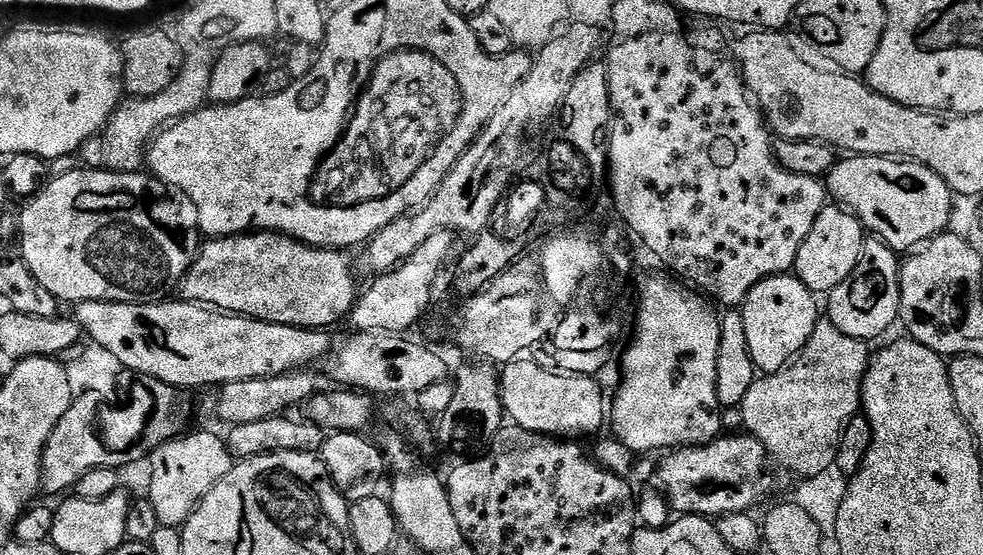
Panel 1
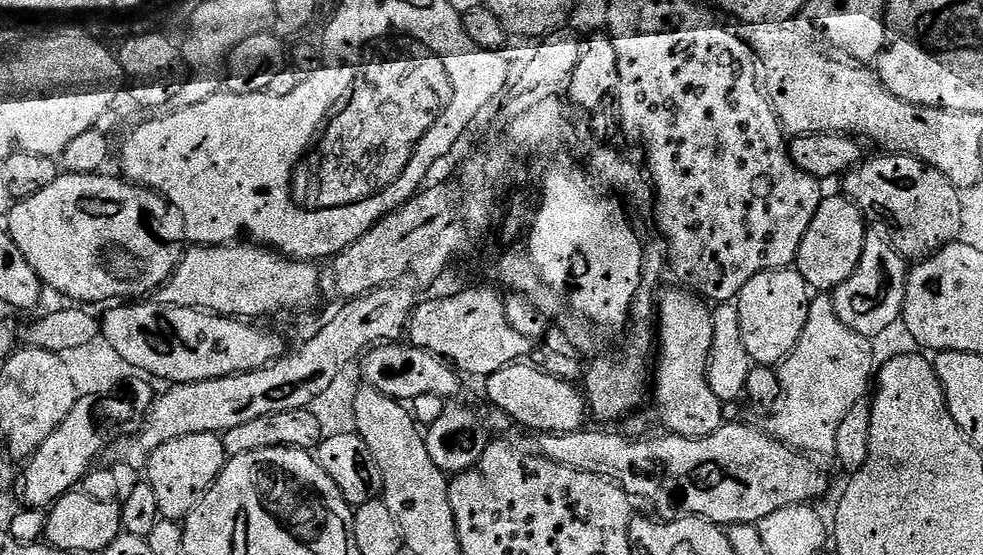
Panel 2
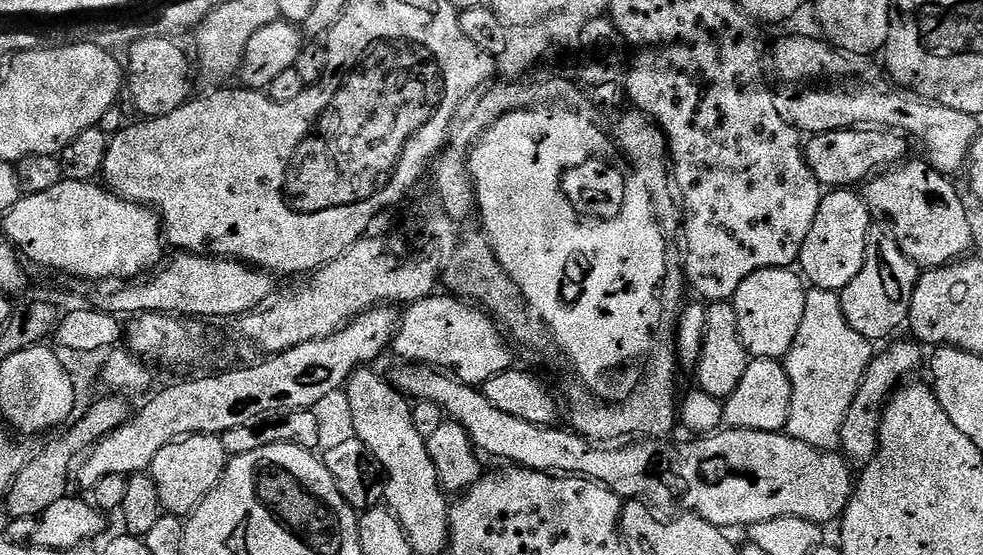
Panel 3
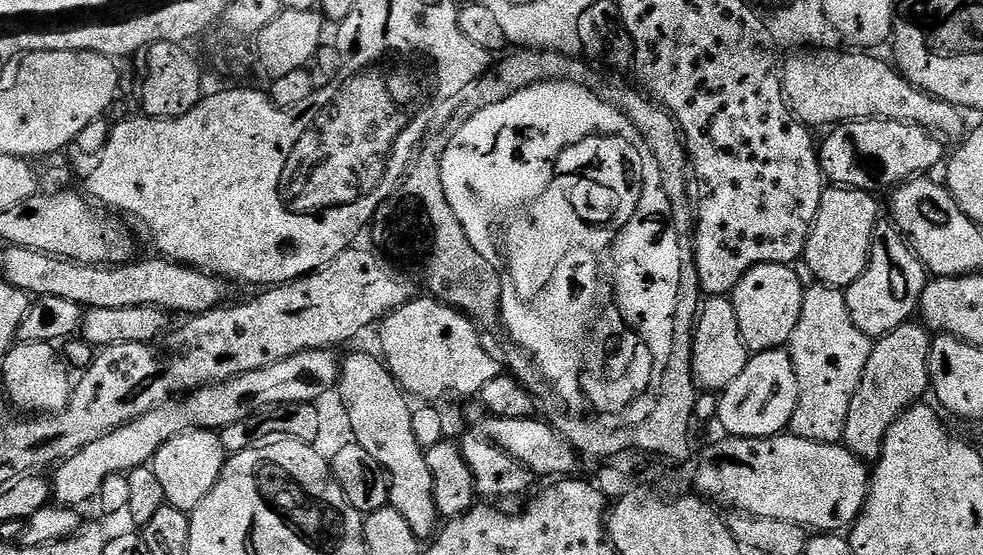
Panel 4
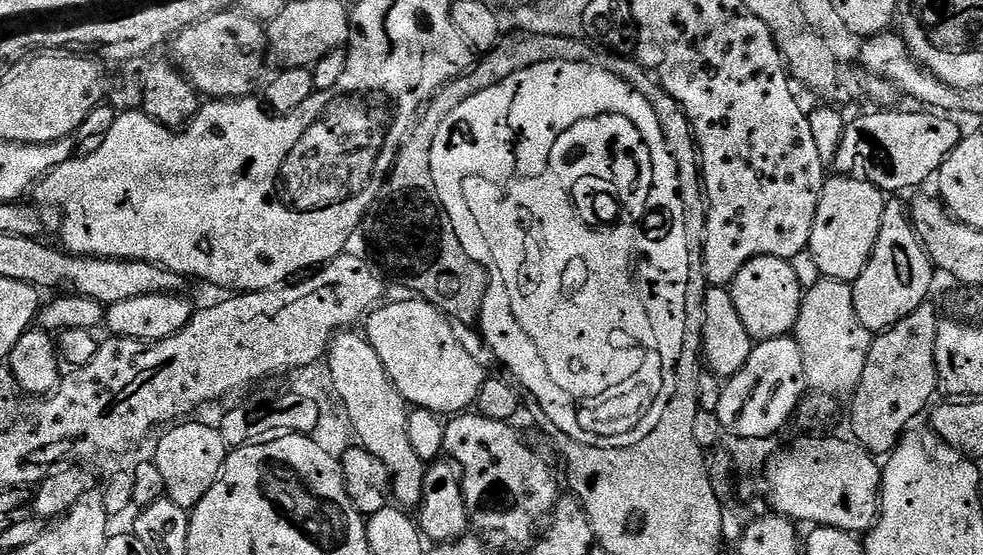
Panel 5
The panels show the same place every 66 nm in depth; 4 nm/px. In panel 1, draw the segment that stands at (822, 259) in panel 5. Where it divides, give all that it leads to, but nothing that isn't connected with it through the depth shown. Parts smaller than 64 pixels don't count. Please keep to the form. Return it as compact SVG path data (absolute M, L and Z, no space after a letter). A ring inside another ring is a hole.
M826 206L822 214L814 221L810 234L806 234L806 242L802 242L802 250L798 250L794 275L812 292L827 294L834 290L858 266L858 258L862 254L862 246L866 239L866 229L860 225L857 216L847 208Z

